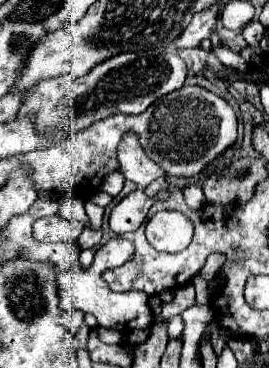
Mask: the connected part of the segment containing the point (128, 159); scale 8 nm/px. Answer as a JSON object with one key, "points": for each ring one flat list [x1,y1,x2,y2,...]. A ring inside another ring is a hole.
{"points":[[135,133,123,135,117,147,117,161,119,171,125,175,125,179,133,181,139,189,145,189,151,181,165,177,165,171,145,155]]}

